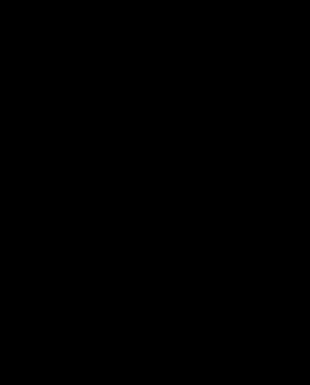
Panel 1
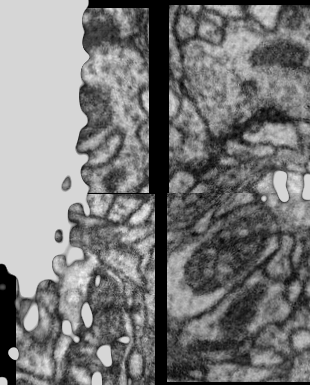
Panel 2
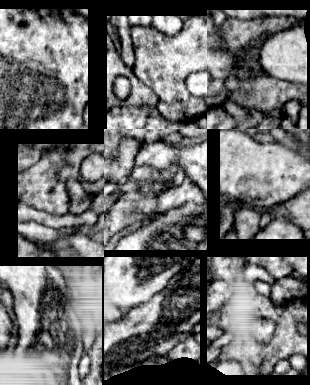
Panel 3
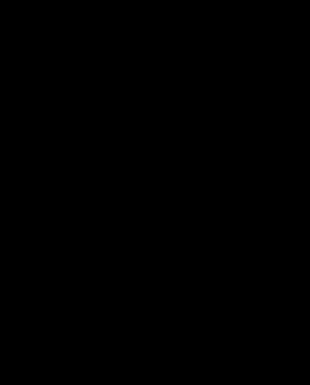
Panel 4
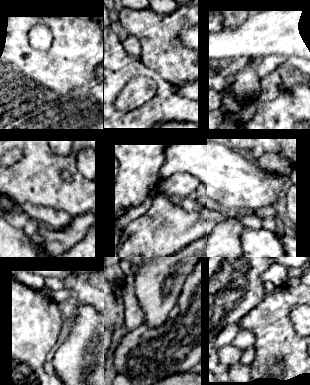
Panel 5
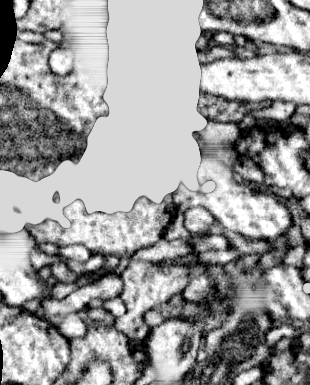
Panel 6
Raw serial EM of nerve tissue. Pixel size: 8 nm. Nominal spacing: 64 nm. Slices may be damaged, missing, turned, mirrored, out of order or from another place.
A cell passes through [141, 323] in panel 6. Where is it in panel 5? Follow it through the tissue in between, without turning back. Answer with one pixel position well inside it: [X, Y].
[163, 230]

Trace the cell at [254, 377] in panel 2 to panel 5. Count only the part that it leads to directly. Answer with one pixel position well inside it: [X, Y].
[228, 354]

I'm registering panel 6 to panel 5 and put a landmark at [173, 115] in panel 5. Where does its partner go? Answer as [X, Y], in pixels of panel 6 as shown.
[206, 162]

